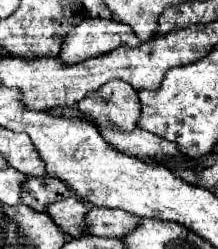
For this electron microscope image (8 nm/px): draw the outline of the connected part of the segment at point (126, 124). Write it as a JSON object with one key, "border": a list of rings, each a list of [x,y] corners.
{"border":[[[126,82],[108,84],[82,98],[76,108],[94,122],[98,130],[132,132],[140,116],[140,100]]]}

